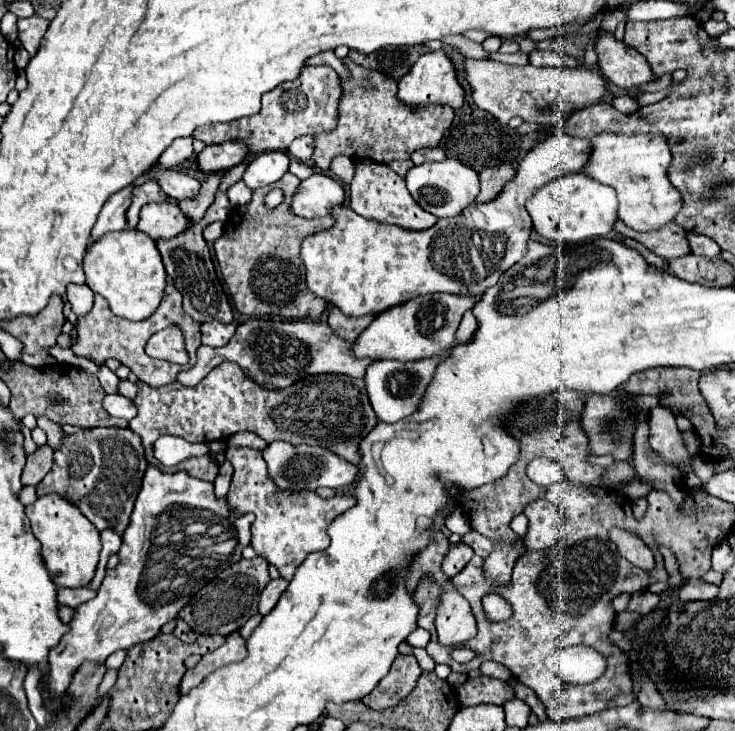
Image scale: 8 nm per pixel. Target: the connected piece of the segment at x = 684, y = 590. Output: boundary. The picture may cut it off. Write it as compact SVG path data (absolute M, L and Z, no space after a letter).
M692 578L688 580L680 590L678 590L678 598L680 600L714 600L718 596L718 586L708 584L700 578Z

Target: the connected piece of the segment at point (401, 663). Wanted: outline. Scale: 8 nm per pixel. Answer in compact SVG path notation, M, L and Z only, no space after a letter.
M398 654L394 666L390 668L390 674L386 674L386 678L382 678L382 682L378 682L378 686L368 696L364 696L362 702L374 710L396 706L412 692L420 674L422 670L418 662L412 660L412 656Z

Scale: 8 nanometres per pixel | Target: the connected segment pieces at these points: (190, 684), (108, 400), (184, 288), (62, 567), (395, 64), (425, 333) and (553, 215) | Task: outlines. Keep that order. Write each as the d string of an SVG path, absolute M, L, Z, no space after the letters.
M238 632L230 634L228 640L226 640L220 648L216 648L214 652L202 656L202 660L200 660L192 670L188 670L188 672L184 674L182 684L180 684L180 696L182 696L182 694L188 694L192 688L196 688L196 686L198 686L208 674L212 674L214 670L218 670L218 668L222 668L222 666L226 666L226 664L244 660L246 654L248 654L248 650L246 650L246 640L244 640Z
M106 394L102 400L102 406L110 416L116 416L116 418L132 420L136 416L134 402L128 400L126 396L120 396L120 394Z
M238 164L234 168L230 168L224 176L222 176L222 186L218 188L218 194L216 194L216 200L214 204L210 206L210 210L207 210L203 219L198 223L198 226L192 226L190 230L184 230L182 234L170 238L170 240L160 240L158 242L158 250L162 254L162 260L164 260L164 266L166 266L166 272L168 272L168 280L174 282L174 286L182 292L184 296L184 310L200 324L204 322L212 322L212 320L218 320L218 322L232 322L232 306L230 306L230 300L228 296L224 294L224 288L218 280L218 274L216 274L216 268L214 268L214 262L212 262L212 256L210 256L210 248L204 240L203 229L211 221L223 221L228 220L228 214L231 211L230 200L226 198L226 190L238 182L242 178L246 170L246 164Z
M46 494L34 504L26 506L26 516L30 518L34 536L42 544L42 558L56 586L88 586L94 578L100 556L100 532L96 530L96 526L80 510L76 510L74 504L66 502L64 498L58 498L56 494Z
M386 46L382 50L376 50L374 54L368 54L368 56L362 56L352 50L348 54L348 58L358 66L378 70L378 72L394 78L396 82L400 82L400 78L410 72L410 66L414 66L414 62L426 52L432 52L432 50L426 46L414 46L414 48Z
M428 294L410 300L408 304L394 306L378 318L352 342L352 354L356 358L370 360L398 360L414 362L440 356L446 348L452 346L454 334L458 330L462 314L474 306L474 298L454 296L454 294Z
M584 172L564 174L554 182L540 188L528 202L526 208L532 216L534 230L551 242L558 244L581 243L608 236L612 232L612 224L616 220L616 192L610 186L594 182Z

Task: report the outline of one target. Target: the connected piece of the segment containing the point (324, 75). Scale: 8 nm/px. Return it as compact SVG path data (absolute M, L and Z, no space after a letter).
M304 66L298 80L282 82L274 90L262 96L262 110L254 116L238 118L228 124L204 126L194 132L194 138L204 144L222 144L230 140L242 140L248 146L248 154L262 154L266 150L288 150L290 142L298 136L312 134L318 136L322 132L334 130L338 126L338 102L342 96L340 78L328 66Z

